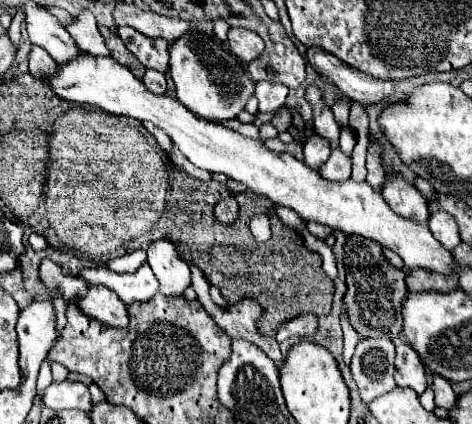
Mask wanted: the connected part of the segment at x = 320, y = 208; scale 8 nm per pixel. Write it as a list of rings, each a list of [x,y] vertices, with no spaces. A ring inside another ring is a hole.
[[[81,54],[77,60],[69,60],[69,64],[59,64],[55,76],[45,78],[45,84],[63,100],[77,104],[93,104],[103,108],[109,114],[129,116],[139,122],[153,122],[163,128],[177,148],[199,168],[211,172],[223,172],[229,178],[243,182],[249,190],[267,196],[273,204],[287,206],[295,210],[303,220],[313,220],[317,224],[329,226],[333,230],[341,230],[345,234],[359,234],[379,242],[383,248],[395,250],[403,262],[411,268],[421,266],[433,272],[449,274],[455,268],[449,250],[445,250],[429,232],[427,224],[417,224],[417,220],[405,220],[397,216],[389,204],[385,204],[381,192],[373,190],[367,182],[343,180],[331,182],[325,180],[319,172],[295,160],[287,152],[271,152],[263,142],[245,138],[229,128],[223,128],[215,122],[205,122],[193,112],[189,112],[177,100],[151,94],[141,80],[137,80],[131,70],[111,56],[91,56]]]

